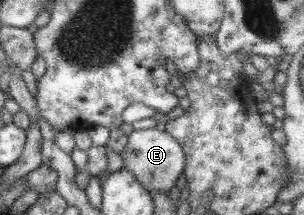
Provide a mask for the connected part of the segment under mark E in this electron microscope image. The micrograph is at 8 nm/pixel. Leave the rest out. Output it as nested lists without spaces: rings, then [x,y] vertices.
[[[153,128],[133,130],[126,136],[122,152],[121,169],[133,174],[133,178],[149,193],[149,190],[167,190],[174,186],[184,168],[185,158],[179,144],[167,132]]]

